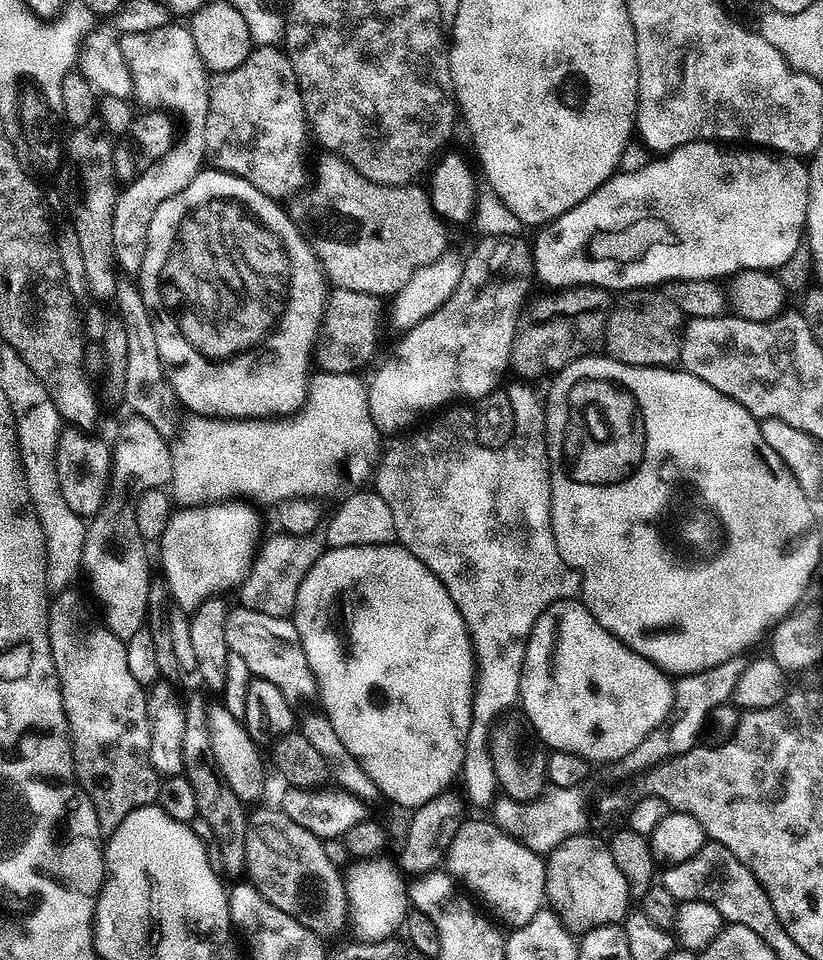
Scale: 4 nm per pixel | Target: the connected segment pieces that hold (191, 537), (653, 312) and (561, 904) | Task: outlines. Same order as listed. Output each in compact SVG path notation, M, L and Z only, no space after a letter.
M228 498L232 500L225 499L223 502L217 502L215 504L202 504L199 508L185 508L181 507L179 510L173 511L170 522L166 526L166 530L160 535L158 541L158 547L160 547L160 568L164 571L162 575L162 580L164 584L167 585L167 595L171 597L174 601L176 599L175 607L180 610L194 610L202 602L211 600L213 598L219 597L220 592L228 592L231 590L239 589L240 585L243 584L244 579L248 576L249 570L252 568L252 561L256 559L256 554L258 551L258 541L261 539L260 536L260 516L251 508L248 504L239 504L239 499Z
M628 290L621 296L624 297L615 301L608 314L608 321L604 327L603 351L612 359L635 368L666 368L675 365L680 359L680 347L684 337L684 313L680 312L678 306L670 302L670 298L666 298L660 290Z
M581 834L566 838L566 842L547 853L544 866L544 898L547 907L555 912L566 930L573 934L583 934L598 926L621 923L630 911L626 878L622 878L622 870L618 870L618 865L614 863L607 843L592 835Z

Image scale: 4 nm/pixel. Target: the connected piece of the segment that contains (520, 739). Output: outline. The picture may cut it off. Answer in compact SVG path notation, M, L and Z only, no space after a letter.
M507 710L497 717L488 735L488 749L494 762L496 782L503 795L512 800L525 801L535 799L544 791L548 757L523 711Z

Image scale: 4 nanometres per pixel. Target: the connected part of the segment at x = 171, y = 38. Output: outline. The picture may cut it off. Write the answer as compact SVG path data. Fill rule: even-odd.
M170 22L158 30L143 32L131 37L130 43L136 53L131 53L132 96L144 103L148 110L160 109L169 114L177 114L184 119L182 135L164 157L140 173L128 188L116 197L116 217L112 220L112 254L117 265L125 273L136 274L140 271L142 254L146 252L150 218L166 198L174 198L178 190L186 190L194 177L206 164L206 110L208 109L208 90L210 72L205 68L194 46L194 38L187 27L175 28ZM173 64L176 68L164 68ZM184 132L184 137L183 136Z

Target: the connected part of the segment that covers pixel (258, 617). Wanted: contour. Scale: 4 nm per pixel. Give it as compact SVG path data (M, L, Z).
M243 606L233 607L226 618L226 642L229 652L238 654L238 658L246 661L253 677L261 676L266 678L266 682L274 682L274 686L278 686L278 690L282 690L282 694L286 694L288 700L299 702L303 696L316 696L316 679L310 670L310 662L306 662L306 650L302 650L296 625L289 617L262 614L258 610L250 610Z

